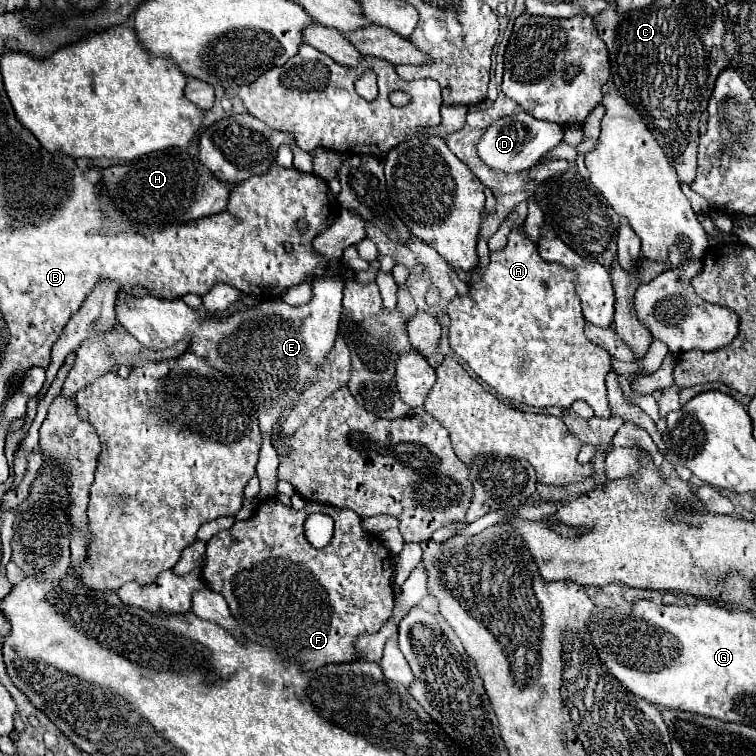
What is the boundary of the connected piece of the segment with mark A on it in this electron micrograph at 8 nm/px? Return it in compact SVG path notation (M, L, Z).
M523 226L513 227L508 235L508 242L506 247L498 253L490 253L490 263L486 267L476 267L476 273L480 275L478 281L472 281L468 283L470 291L466 295L456 295L450 305L448 305L448 315L452 319L452 325L450 325L450 345L452 349L474 369L474 373L484 381L488 383L498 395L502 395L504 399L512 401L512 403L526 403L526 405L532 405L532 407L570 407L576 399L584 399L592 405L596 417L610 417L610 407L608 407L608 397L606 397L606 385L604 385L604 377L606 373L612 369L612 357L600 347L600 345L594 345L586 335L584 335L584 317L582 317L582 311L580 311L580 301L578 301L578 295L576 295L575 280L576 276L573 271L568 269L562 269L560 265L554 265L554 263L546 263L540 253L538 253L538 245L534 241L528 239L528 235L524 233Z

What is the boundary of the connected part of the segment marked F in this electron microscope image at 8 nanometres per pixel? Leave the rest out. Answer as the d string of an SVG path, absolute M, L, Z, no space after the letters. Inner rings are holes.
M268 499L260 503L252 517L236 521L230 531L220 531L208 541L202 577L212 591L224 595L232 615L240 621L250 641L268 645L288 659L300 661L304 669L354 661L354 639L358 635L378 633L390 619L394 607L392 555L382 539L364 531L360 523L362 519L352 509L308 501L304 509L298 511L292 505L282 505L278 499ZM316 511L334 519L334 537L322 549L312 547L304 535L304 519Z

